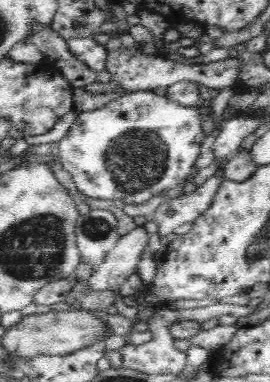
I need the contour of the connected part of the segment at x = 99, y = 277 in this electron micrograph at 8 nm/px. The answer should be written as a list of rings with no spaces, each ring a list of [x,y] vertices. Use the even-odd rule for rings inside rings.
[[[137,225],[121,236],[104,261],[94,267],[94,272],[88,279],[91,287],[96,290],[118,290],[126,278],[136,271],[148,239],[150,233],[144,225]]]

